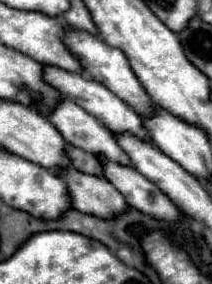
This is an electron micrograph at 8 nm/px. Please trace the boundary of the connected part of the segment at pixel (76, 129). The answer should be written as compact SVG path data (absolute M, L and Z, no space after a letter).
M61 98L61 104L57 104L57 112L53 112L53 116L47 116L47 120L61 132L65 142L97 156L103 154L113 162L131 164L113 134L73 100Z

